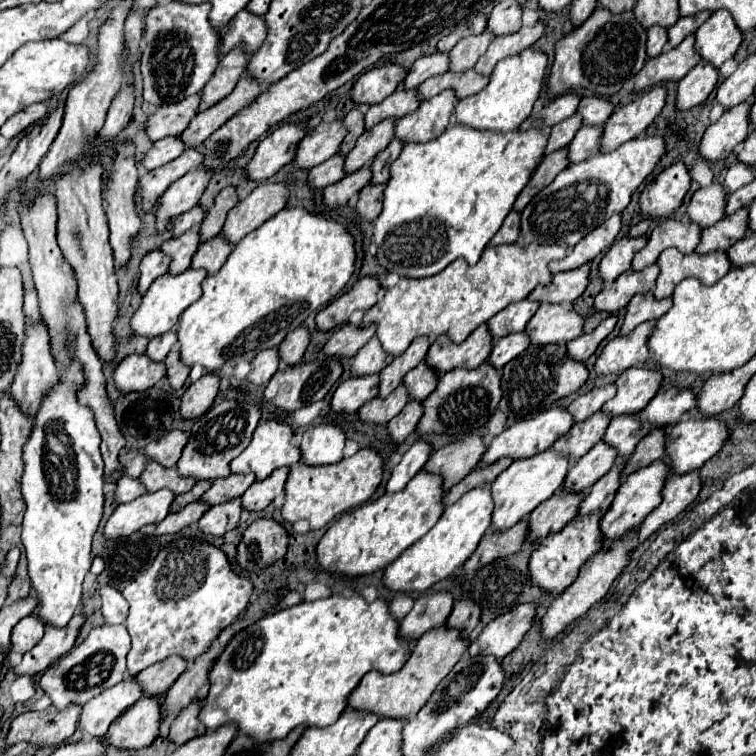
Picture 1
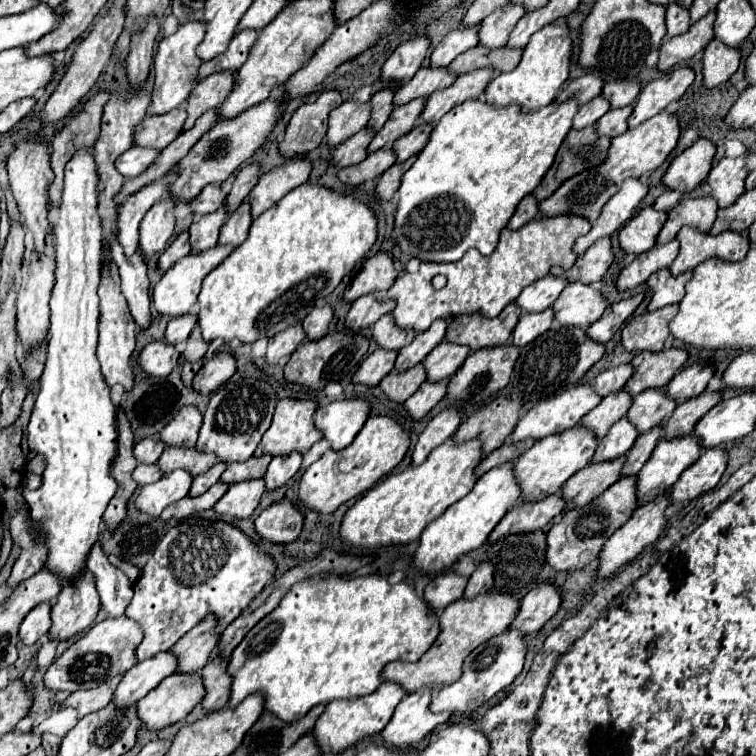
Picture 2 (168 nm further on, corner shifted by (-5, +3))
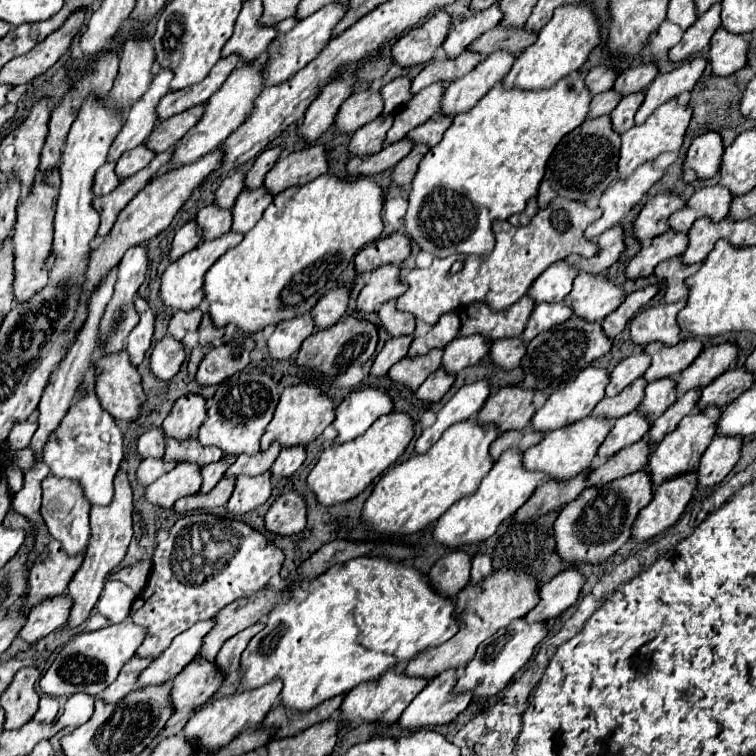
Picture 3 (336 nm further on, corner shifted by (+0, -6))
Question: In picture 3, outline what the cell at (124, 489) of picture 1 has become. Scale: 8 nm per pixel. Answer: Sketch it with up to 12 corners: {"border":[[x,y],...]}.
{"border":[[143,460],[137,468],[141,486],[149,486],[173,468],[163,460]]}

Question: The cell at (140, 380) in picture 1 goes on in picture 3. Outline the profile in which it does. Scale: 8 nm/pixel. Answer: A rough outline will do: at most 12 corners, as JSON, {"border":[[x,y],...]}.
{"border":[[171,336],[155,344],[149,366],[171,380],[185,360],[183,344]]}

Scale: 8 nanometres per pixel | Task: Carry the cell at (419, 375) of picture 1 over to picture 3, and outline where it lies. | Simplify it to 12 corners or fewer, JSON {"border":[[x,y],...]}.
{"border":[[483,336],[455,338],[443,348],[441,368],[459,374],[477,364],[489,344]]}

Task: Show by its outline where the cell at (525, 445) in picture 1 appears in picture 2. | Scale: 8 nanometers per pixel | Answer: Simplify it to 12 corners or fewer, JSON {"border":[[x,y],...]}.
{"border":[[574,383],[536,403],[510,439],[542,439],[576,427],[602,401]]}

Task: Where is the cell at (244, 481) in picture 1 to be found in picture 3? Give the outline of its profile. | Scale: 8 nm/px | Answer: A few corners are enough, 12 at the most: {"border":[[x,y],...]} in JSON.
{"border":[[279,444],[255,456],[239,456],[225,476],[259,476],[275,462]]}

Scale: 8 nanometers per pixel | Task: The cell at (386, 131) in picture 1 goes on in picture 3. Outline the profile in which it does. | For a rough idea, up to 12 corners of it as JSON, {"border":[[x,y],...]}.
{"border":[[443,84],[423,88],[395,114],[383,144],[403,140],[439,112]]}

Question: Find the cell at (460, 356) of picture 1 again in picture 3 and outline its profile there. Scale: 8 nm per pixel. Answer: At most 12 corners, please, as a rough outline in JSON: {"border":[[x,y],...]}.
{"border":[[529,296],[503,312],[485,304],[461,314],[459,336],[489,342],[519,338],[533,306]]}

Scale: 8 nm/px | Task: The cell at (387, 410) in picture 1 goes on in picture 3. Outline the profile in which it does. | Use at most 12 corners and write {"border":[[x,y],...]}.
{"border":[[441,352],[399,360],[391,382],[415,392],[441,366]]}

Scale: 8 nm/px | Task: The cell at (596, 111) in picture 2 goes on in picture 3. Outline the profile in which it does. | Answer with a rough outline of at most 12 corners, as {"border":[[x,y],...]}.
{"border":[[613,90],[593,96],[587,120],[609,114],[621,96]]}

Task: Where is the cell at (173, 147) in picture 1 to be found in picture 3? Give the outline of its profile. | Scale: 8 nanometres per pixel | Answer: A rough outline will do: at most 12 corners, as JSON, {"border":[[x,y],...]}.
{"border":[[115,162],[103,164],[95,176],[95,194],[109,194],[121,184]]}

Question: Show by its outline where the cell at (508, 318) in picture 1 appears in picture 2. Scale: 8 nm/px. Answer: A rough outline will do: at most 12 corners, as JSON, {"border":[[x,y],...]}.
{"border":[[546,275],[516,299],[524,313],[554,305],[566,279]]}

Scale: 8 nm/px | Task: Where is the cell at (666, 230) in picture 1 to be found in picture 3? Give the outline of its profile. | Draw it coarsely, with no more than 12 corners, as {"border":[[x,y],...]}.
{"border":[[705,186],[669,218],[675,232],[687,234],[703,216],[727,216],[733,196],[725,188]]}

